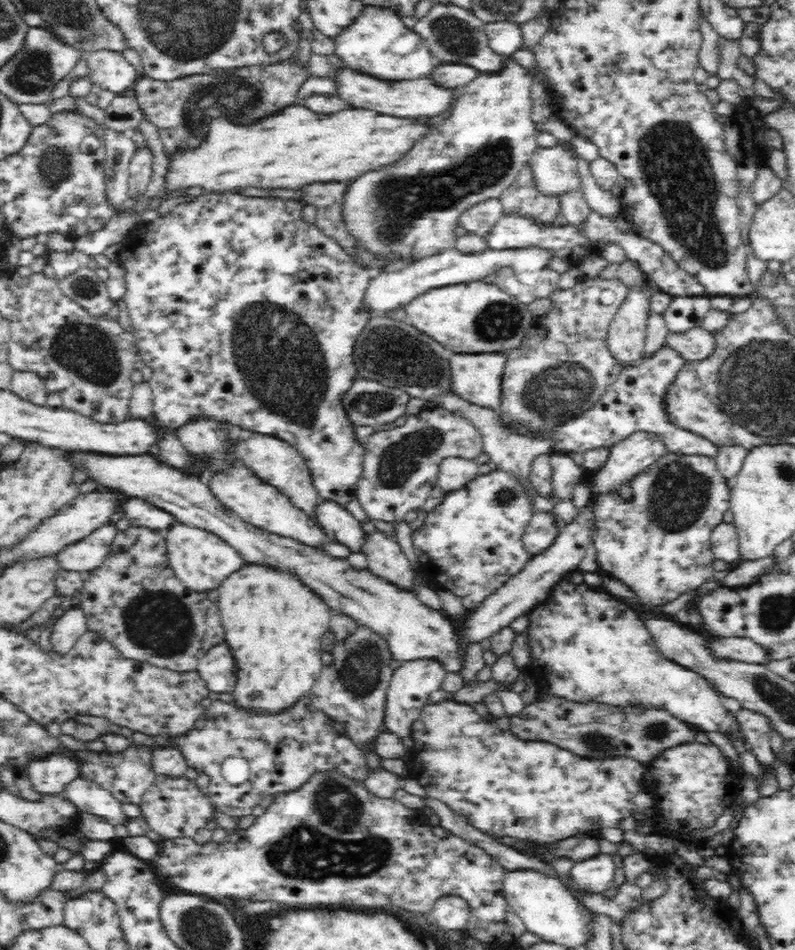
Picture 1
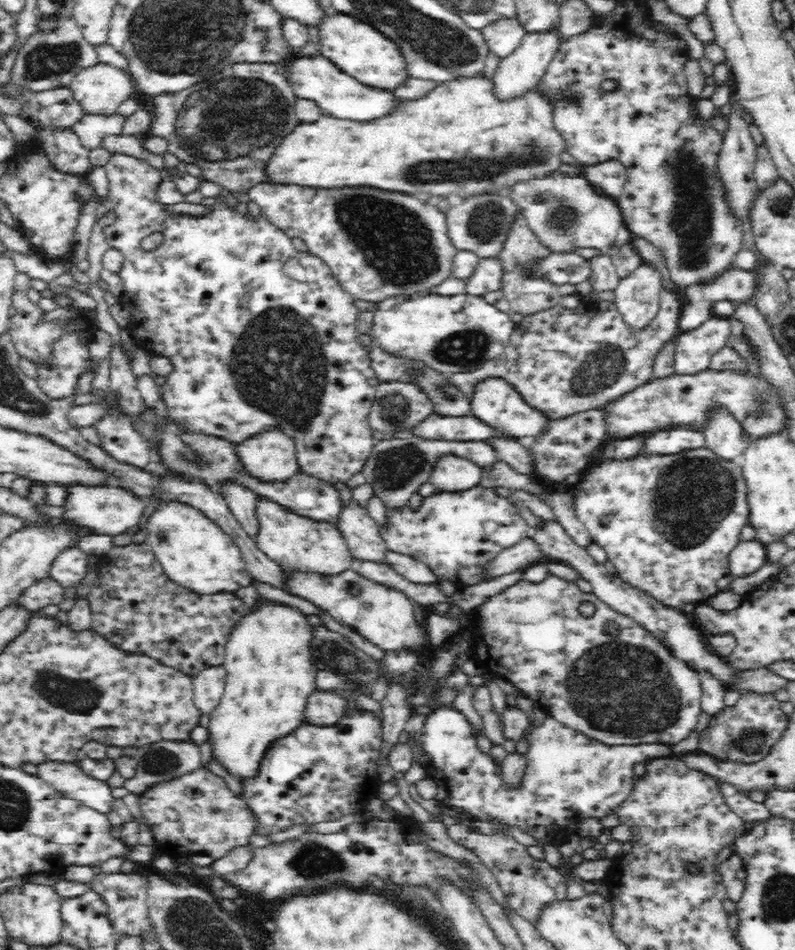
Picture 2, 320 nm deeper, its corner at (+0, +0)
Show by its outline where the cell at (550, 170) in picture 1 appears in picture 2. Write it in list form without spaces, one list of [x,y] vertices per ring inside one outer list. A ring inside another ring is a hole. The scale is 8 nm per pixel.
[[[560,170],[544,178],[518,180],[509,195],[518,208],[523,208],[527,224],[548,245],[550,252],[572,251],[574,248],[595,248],[606,251],[613,245],[620,228],[625,227],[616,199],[605,196],[581,176],[568,176]]]

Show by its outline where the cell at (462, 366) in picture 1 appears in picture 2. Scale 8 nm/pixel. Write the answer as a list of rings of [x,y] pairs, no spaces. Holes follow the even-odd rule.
[[[500,375],[478,378],[478,382],[473,386],[469,398],[469,409],[472,415],[496,428],[499,432],[503,432],[507,438],[524,438],[524,436],[533,436],[535,438],[536,435],[540,436],[545,431],[546,422],[549,420],[541,414],[540,410],[530,408],[524,402],[520,393],[512,386],[512,383],[509,383]]]

